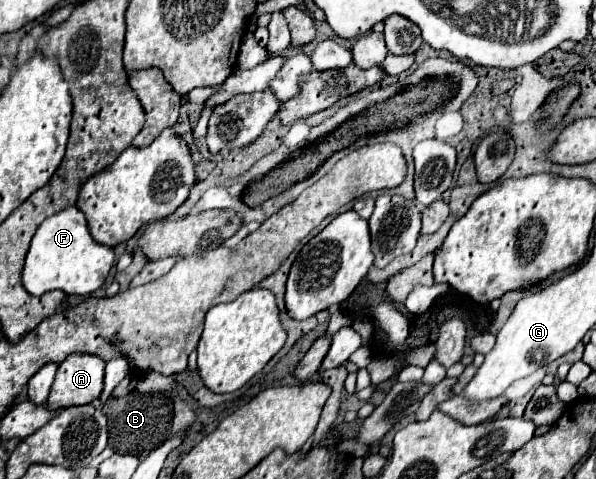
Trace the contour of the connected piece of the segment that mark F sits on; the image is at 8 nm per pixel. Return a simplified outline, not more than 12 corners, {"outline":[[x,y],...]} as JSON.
{"outline":[[77,206],[37,228],[23,286],[91,296],[115,262]]}

